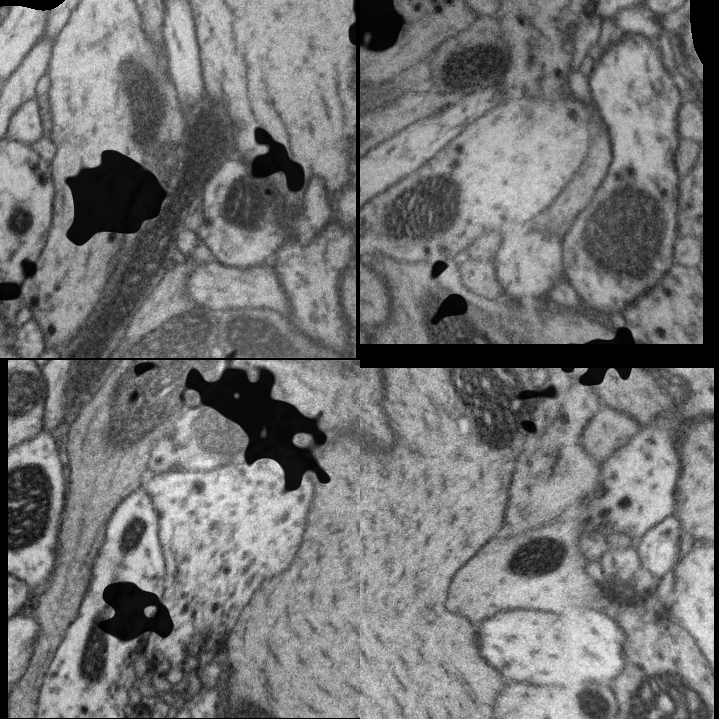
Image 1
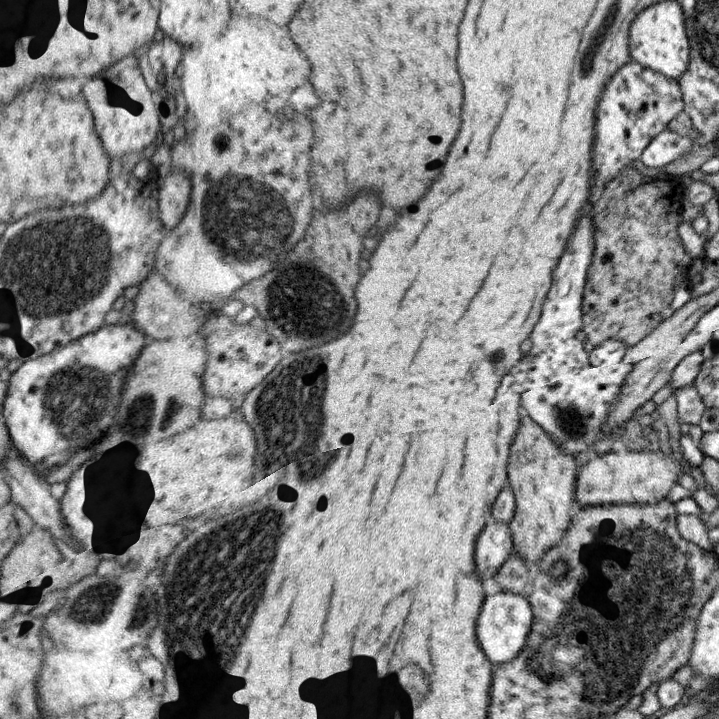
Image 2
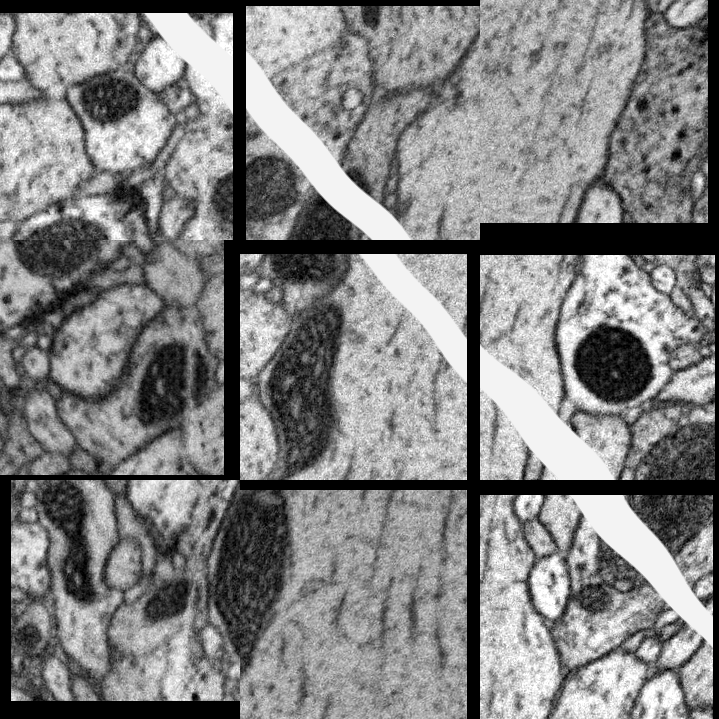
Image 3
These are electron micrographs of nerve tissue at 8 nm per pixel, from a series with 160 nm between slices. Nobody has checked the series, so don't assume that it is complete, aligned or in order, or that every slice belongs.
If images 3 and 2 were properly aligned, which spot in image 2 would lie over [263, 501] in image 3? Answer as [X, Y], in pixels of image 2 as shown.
[256, 510]

